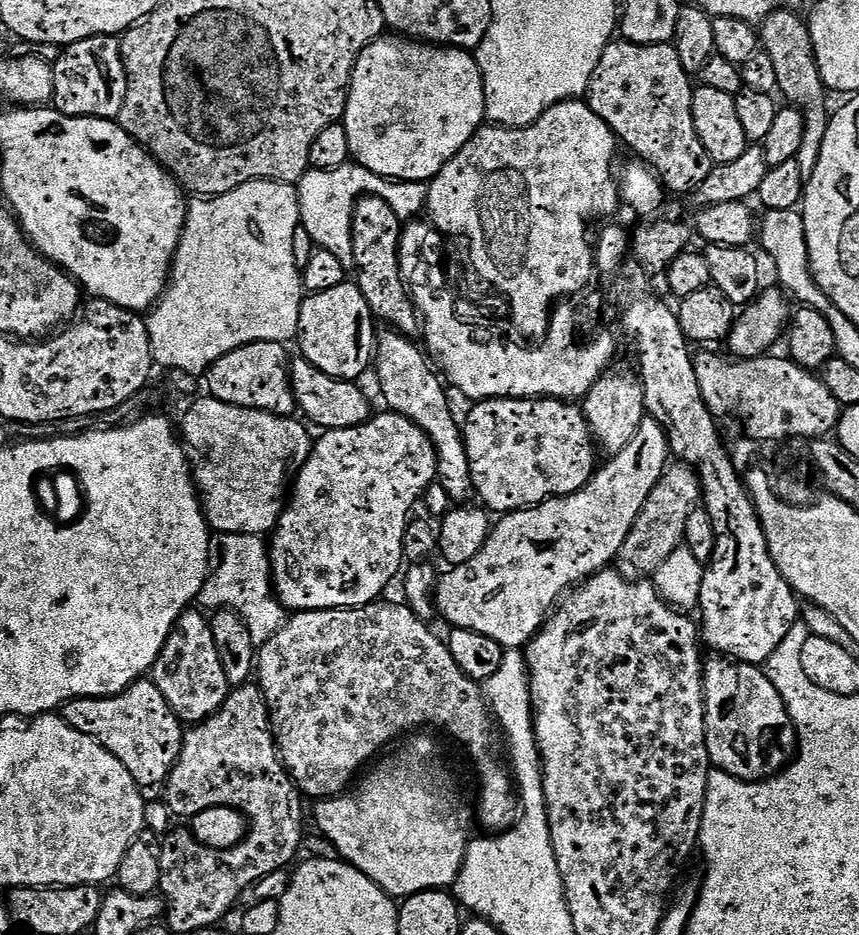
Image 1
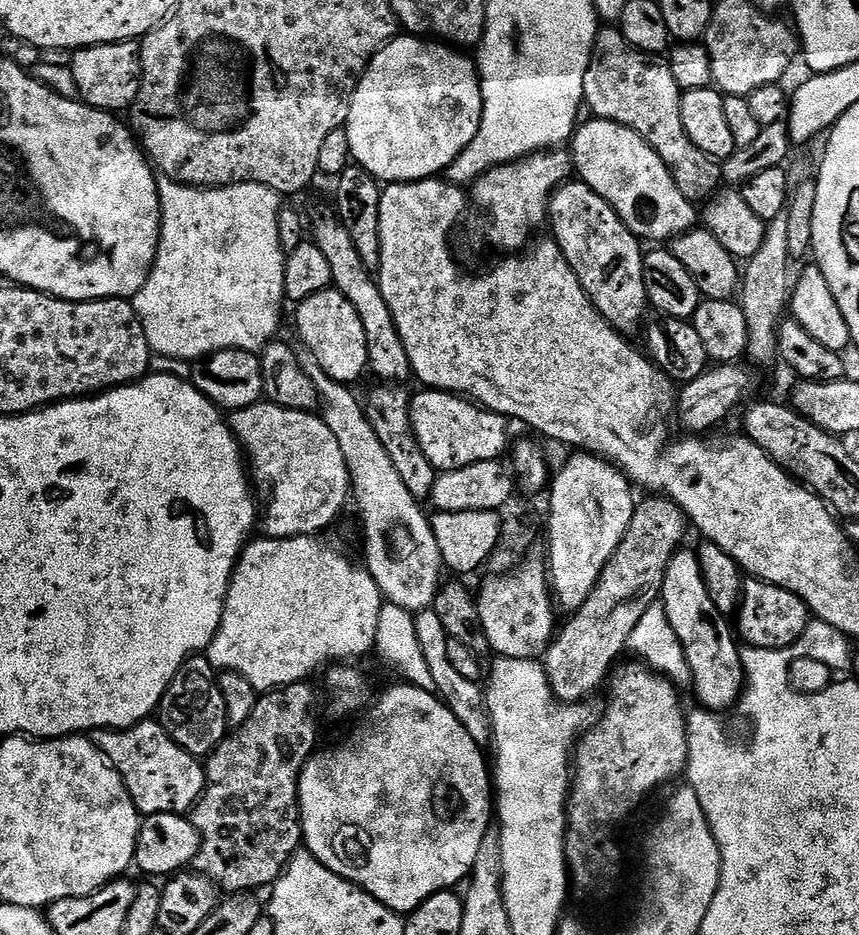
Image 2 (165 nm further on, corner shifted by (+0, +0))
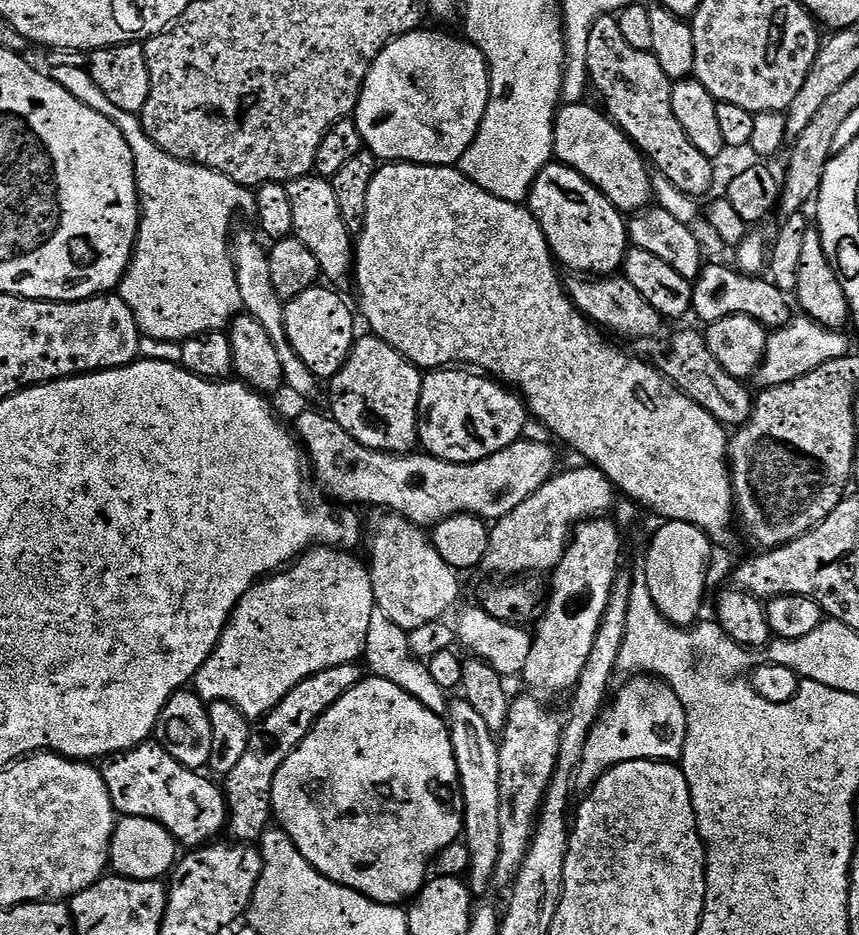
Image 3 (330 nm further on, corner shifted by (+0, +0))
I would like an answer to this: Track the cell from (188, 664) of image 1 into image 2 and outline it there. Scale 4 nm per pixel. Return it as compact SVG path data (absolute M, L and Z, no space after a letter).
M207 655L190 656L178 674L174 674L166 694L160 699L158 719L166 734L191 756L207 758L223 742L230 731L226 702L222 698L217 669L208 661Z

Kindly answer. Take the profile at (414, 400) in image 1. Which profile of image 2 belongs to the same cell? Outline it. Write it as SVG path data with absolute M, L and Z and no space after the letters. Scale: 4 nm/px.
M331 207L328 208L316 208L312 212L312 222L310 218L311 243L316 244L318 250L322 250L322 255L326 257L326 262L330 262L335 291L342 293L346 302L350 302L350 306L354 306L354 310L358 310L358 318L362 318L362 330L366 330L366 350L371 375L376 375L377 381L387 382L393 386L399 385L404 382L404 379L412 376L412 367L410 358L406 358L406 346L402 346L398 326L394 326L394 314L390 310L390 306L386 306L386 298L382 298L382 290L373 269L368 268L366 262L362 262L362 254L358 254L358 249L354 246L354 238L350 238L350 230L346 230L346 226L341 222L337 213Z

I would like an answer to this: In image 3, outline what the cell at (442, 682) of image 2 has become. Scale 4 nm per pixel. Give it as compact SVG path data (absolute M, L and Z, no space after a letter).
M453 699L446 713L448 733L454 746L456 764L460 770L460 788L464 795L463 843L468 843L467 883L479 894L493 887L495 866L499 856L499 750L497 737L486 726L469 700Z

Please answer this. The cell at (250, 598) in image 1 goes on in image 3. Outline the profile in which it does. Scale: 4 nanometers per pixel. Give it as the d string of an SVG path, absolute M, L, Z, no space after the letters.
M336 546L313 547L311 550L305 551L291 566L285 567L283 570L277 571L275 574L269 575L267 578L261 579L259 582L253 584L251 590L238 601L236 609L232 611L232 616L224 628L224 633L220 635L220 641L216 643L216 649L208 655L204 665L196 671L194 691L206 702L229 700L235 708L242 710L244 716L249 718L255 718L255 716L257 716L257 718L263 718L268 715L273 708L276 708L278 704L282 702L282 698L286 698L286 694L290 694L304 679L308 679L312 675L316 675L327 668L338 667L339 664L350 664L359 661L364 655L366 634L370 630L370 614L374 614L374 610L378 605L376 595L374 594L372 574L369 565L365 563L365 561L363 564L362 561L355 560L348 552L351 551L341 550Z

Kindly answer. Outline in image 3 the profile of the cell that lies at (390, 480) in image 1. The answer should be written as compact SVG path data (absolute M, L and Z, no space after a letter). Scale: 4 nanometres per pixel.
M460 366L429 371L424 376L420 398L424 402L436 400L436 416L421 419L419 447L427 455L446 462L473 464L490 458L521 439L524 428L530 424L530 413L523 399L511 387L487 374Z

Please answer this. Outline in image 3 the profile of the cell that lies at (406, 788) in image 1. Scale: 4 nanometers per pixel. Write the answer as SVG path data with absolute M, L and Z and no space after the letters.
M376 674L357 681L348 692L342 694L319 718L304 740L286 758L273 778L272 809L279 827L298 846L298 850L323 876L328 876L347 888L353 888L363 896L368 896L380 904L399 905L400 900L407 901L415 897L429 879L428 863L432 856L443 848L451 846L461 839L464 830L464 795L460 788L460 770L454 756L454 746L448 733L445 717L438 712L431 712L416 696L411 696L394 682L385 680Z

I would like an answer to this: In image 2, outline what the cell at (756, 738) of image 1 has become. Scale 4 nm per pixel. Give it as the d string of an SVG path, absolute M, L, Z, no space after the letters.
M695 551L675 552L665 572L659 599L666 610L666 618L670 618L670 626L674 626L674 634L678 634L678 642L682 642L692 675L691 691L696 692L705 709L717 714L723 713L723 708L731 704L733 707L745 689L744 667L740 661L741 645L734 635L733 625L732 628L728 625L729 617L720 612L714 602L710 602L710 594L702 578L700 557Z

